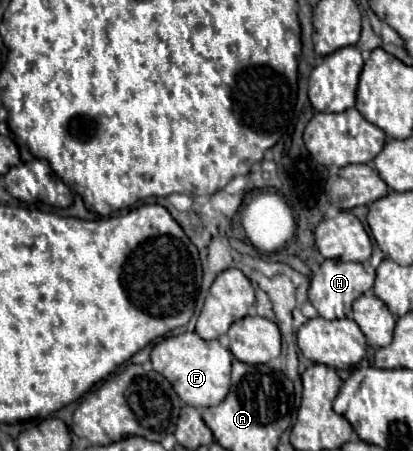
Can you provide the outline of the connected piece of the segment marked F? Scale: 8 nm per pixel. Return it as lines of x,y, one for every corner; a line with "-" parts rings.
196,333
172,335
172,337
162,339
158,345
154,345
150,359
152,359
154,369
172,383
178,397
186,405
192,405
196,409
218,405
230,389
232,355
216,339
204,341

